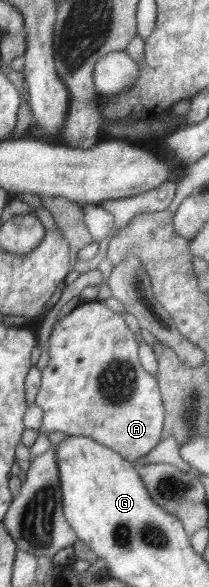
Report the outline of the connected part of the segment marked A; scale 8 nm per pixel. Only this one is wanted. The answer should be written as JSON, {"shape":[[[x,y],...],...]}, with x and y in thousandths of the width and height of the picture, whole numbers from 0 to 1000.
{"shape":[[[469,511],[378,520],[263,555],[230,588],[239,610],[196,634],[196,658],[167,681],[206,698],[187,738],[263,734],[416,743],[632,789],[766,755],[789,712],[770,666],[742,641],[675,624],[665,584],[584,533],[522,526],[502,514]]]}

